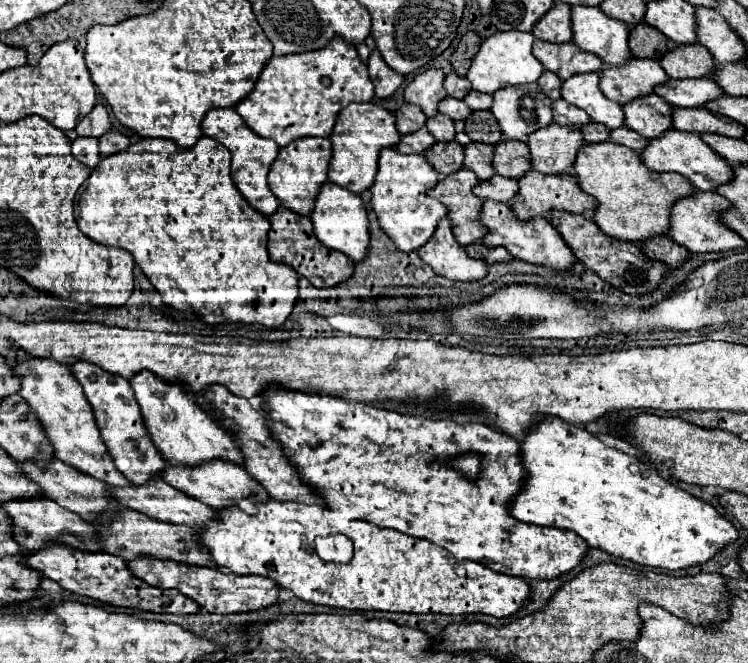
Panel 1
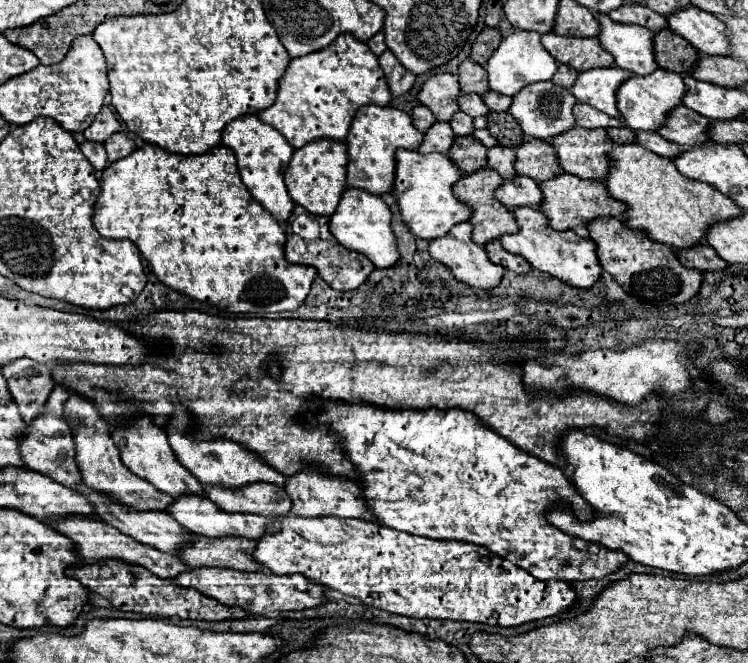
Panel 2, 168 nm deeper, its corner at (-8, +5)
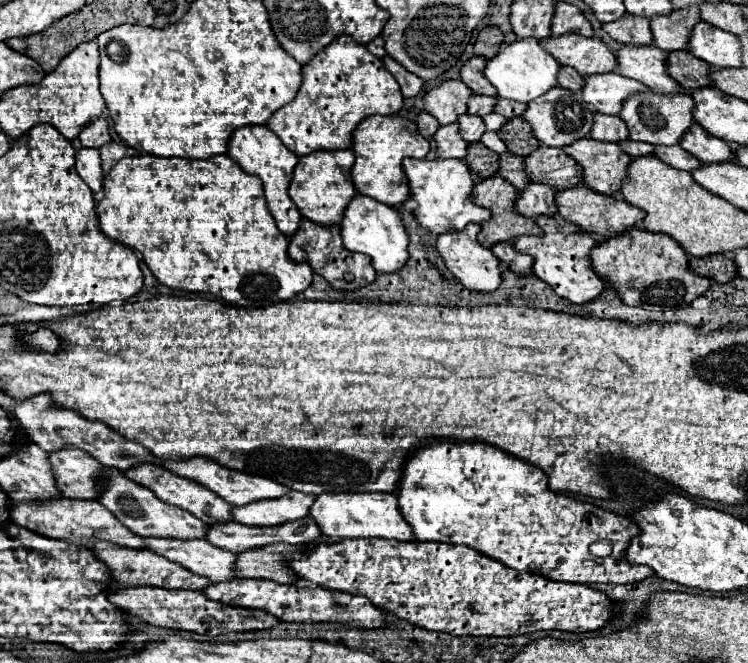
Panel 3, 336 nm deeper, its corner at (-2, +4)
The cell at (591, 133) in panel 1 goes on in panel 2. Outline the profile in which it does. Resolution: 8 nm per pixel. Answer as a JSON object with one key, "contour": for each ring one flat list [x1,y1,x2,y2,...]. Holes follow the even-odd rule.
{"contour":[[620,127,620,129,608,129,608,135,614,143,618,145,626,145,626,143,634,143,636,141,636,133,628,131,628,127]]}

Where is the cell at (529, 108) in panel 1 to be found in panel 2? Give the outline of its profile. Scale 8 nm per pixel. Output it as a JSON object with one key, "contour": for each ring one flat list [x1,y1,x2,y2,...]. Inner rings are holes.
{"contour":[[544,81,544,83,534,83,532,87,524,87,524,91,520,91,514,97,510,113,516,117,516,121,520,123,526,135,534,139,550,141,552,137,576,127,576,117,572,113,574,105,576,105,576,97,568,89,558,87,558,85,554,87,552,81]]}

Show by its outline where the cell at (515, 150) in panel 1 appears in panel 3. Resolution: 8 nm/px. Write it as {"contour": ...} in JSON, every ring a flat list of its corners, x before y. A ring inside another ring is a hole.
{"contour":[[540,146,530,156,524,158,524,172,532,182,544,182,548,172,554,172,560,168,568,168,570,174,568,174,568,182,564,182,564,184,556,182,556,186,574,186,574,184,582,182,580,166,574,162,574,158,564,154,562,148]]}

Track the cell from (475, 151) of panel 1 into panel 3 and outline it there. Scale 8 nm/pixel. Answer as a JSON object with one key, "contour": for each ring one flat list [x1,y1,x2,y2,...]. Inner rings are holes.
{"contour":[[510,152,500,154,498,176,502,176,504,180,508,180,516,190,524,190,524,186,530,182,528,176,524,174,524,158,514,156]]}

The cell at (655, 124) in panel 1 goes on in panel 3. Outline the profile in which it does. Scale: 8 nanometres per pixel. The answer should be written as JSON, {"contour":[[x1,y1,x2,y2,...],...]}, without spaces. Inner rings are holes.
{"contour":[[696,122,686,130,682,140,678,142,680,148,690,152,692,156,700,158,702,164,712,164,712,162,726,162,732,160,732,148,728,142,718,140,716,136,710,136,702,126]]}

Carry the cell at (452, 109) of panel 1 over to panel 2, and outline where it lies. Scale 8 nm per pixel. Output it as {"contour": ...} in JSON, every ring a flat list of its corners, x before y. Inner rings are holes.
{"contour":[[476,93,460,95,460,111,464,111,466,115,472,115,472,117,480,117,480,115,490,113,490,109,484,105,482,97,476,95]]}

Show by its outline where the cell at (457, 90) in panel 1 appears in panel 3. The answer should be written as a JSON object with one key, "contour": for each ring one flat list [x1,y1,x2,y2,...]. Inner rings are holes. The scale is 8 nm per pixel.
{"contour":[[472,56,462,68,460,68,460,80,474,92,474,94,486,94,486,96,496,96,496,90,492,84,484,78,482,70,486,66,486,60,480,56]]}

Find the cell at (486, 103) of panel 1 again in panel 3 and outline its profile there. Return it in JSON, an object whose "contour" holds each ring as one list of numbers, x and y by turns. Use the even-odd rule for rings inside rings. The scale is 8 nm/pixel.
{"contour":[[498,98,496,108,494,108,494,112,502,114,504,118,520,116,524,110,526,110,526,104,522,104,522,102,514,102,514,100,502,100,502,98]]}

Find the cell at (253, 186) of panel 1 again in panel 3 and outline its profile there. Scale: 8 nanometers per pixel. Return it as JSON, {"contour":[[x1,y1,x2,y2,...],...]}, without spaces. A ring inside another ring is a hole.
{"contour":[[254,124,254,126,242,126,238,128,228,142,228,154,234,162,238,162,238,166,252,174,258,176,262,180,264,186,264,196,268,202,268,208,276,220,276,226,286,234,292,236,298,228,300,222,300,212,296,208,296,204,290,200,288,196,288,184,292,180,292,170,298,162,298,156,294,152,290,152,280,140,278,136,274,136,274,132,270,132,270,128,266,128,264,124]]}

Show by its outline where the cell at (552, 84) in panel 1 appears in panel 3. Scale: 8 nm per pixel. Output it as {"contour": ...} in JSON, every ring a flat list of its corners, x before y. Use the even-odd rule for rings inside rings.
{"contour":[[562,66,558,72,558,86,568,90,580,90,584,84,584,78,570,66]]}

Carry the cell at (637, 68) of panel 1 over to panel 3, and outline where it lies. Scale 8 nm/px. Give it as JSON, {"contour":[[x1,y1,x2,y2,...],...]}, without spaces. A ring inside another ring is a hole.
{"contour":[[678,92,678,96,650,94,644,100,640,100,640,94,638,94,638,96,630,96,630,100,626,100,626,104,622,104,622,112,618,116,626,122,628,132,630,132,630,140,674,146,680,142,682,134,694,122,692,108,694,108,694,100,690,100,690,94,680,94,680,92],[644,108,652,108,654,114,644,114]]}

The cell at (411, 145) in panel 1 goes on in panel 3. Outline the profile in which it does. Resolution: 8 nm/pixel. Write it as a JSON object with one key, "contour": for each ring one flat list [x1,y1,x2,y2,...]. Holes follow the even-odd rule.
{"contour":[[446,124,440,126,434,134,436,140,436,156,440,158,458,158,462,160,466,156,466,142,458,134,458,124]]}

